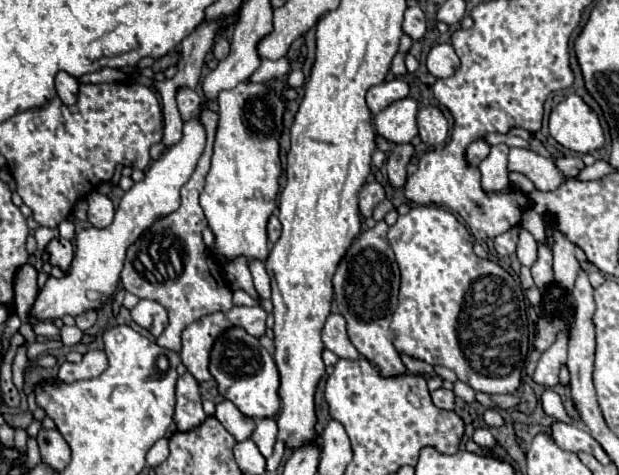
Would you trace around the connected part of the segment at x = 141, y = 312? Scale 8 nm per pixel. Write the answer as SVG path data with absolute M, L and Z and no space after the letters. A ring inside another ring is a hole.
M139 300L139 304L131 310L131 318L145 330L149 330L155 338L161 336L165 330L169 316L165 314L165 308L159 302L153 300Z

